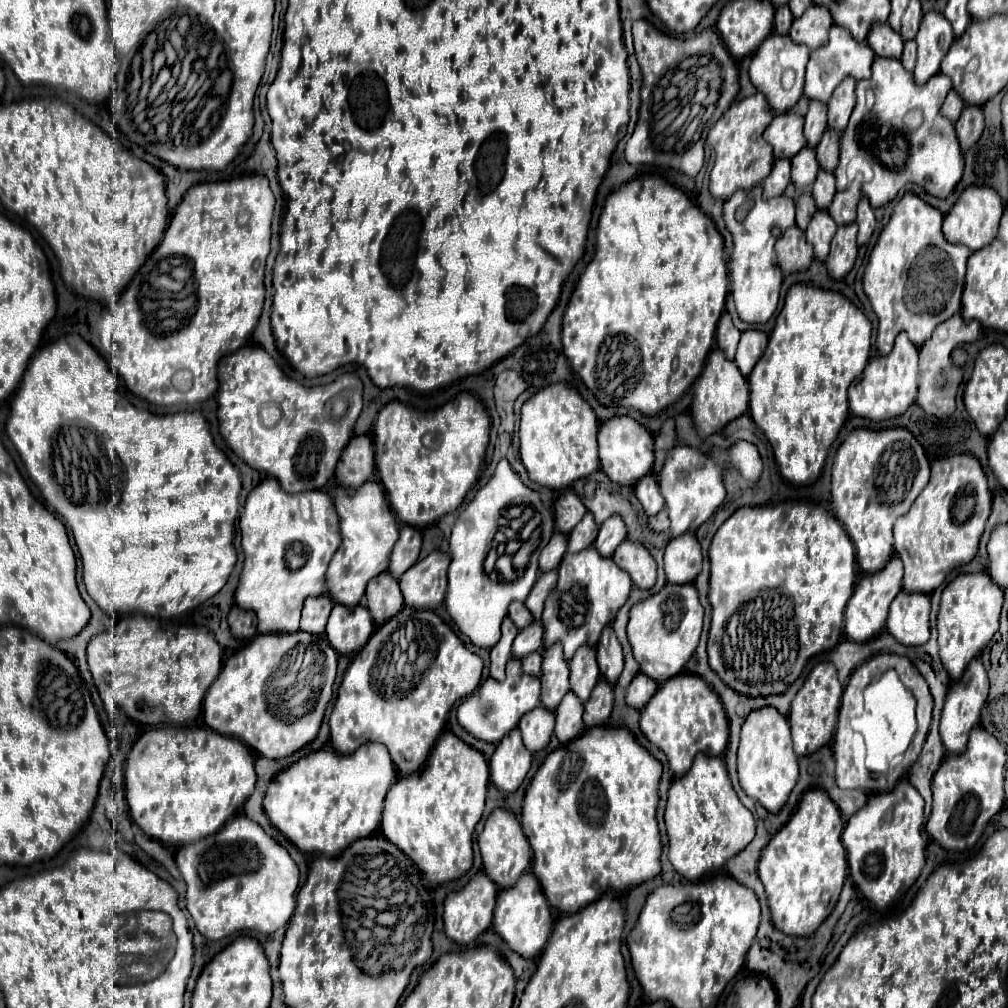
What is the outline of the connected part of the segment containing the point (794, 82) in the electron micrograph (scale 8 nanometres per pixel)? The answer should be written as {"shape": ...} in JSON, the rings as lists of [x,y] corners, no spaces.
{"shape":[[[771,34],[763,40],[763,44],[757,48],[757,52],[753,54],[751,66],[749,66],[749,76],[753,86],[763,92],[769,100],[769,104],[773,104],[775,112],[787,112],[791,110],[797,100],[803,96],[803,84],[805,84],[805,66],[809,62],[809,54],[811,50],[801,46],[801,44],[793,44],[793,40],[789,36],[781,36],[781,34]]]}

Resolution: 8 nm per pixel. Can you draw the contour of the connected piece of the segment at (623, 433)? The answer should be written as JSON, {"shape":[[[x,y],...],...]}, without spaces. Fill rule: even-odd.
{"shape":[[[615,416],[605,420],[599,428],[599,460],[603,472],[617,484],[631,486],[641,476],[651,474],[653,468],[653,436],[639,422],[629,416]]]}

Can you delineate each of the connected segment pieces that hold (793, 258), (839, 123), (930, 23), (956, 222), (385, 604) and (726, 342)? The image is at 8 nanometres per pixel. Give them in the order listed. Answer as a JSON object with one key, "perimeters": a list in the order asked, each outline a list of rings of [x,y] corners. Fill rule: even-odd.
{"perimeters":[[[[791,226],[775,244],[777,264],[785,274],[803,270],[813,260],[813,246],[807,242],[805,232],[799,226]]],[[[847,76],[833,92],[831,100],[827,102],[829,106],[829,126],[835,128],[837,132],[845,130],[845,124],[851,116],[855,104],[855,78]]],[[[927,12],[921,20],[919,32],[915,36],[915,42],[919,46],[917,50],[917,66],[913,70],[915,84],[925,84],[931,76],[939,72],[941,60],[949,46],[953,44],[953,28],[939,12]]],[[[971,184],[961,192],[959,200],[953,204],[953,208],[949,210],[949,214],[943,220],[945,238],[949,242],[965,244],[971,250],[979,250],[979,248],[987,246],[997,236],[1001,214],[1003,214],[1003,202],[997,196],[997,192],[993,188],[989,188],[989,186]]],[[[389,572],[377,574],[367,584],[365,606],[369,608],[377,624],[383,624],[385,620],[389,620],[389,616],[395,616],[403,608],[403,594],[399,582]]],[[[723,312],[719,326],[717,326],[717,346],[723,348],[723,352],[729,358],[733,358],[737,350],[737,342],[739,342],[739,330],[735,328],[729,312]]]]}

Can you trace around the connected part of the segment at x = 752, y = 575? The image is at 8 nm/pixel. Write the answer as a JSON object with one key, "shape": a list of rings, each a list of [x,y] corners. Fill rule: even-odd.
{"shape":[[[767,504],[767,506],[745,506],[739,508],[735,514],[731,514],[715,532],[711,548],[709,548],[709,564],[711,564],[711,576],[709,576],[709,602],[711,602],[711,630],[709,630],[709,642],[707,642],[707,652],[709,652],[709,664],[711,668],[725,680],[729,688],[735,688],[739,694],[747,696],[769,696],[769,694],[781,694],[789,688],[791,682],[799,678],[803,672],[803,666],[811,656],[817,652],[831,650],[833,644],[837,644],[843,628],[843,612],[849,596],[853,594],[853,584],[855,584],[855,548],[853,542],[849,540],[845,528],[841,522],[829,514],[825,508],[819,504],[813,506],[795,506],[795,504]]]}

